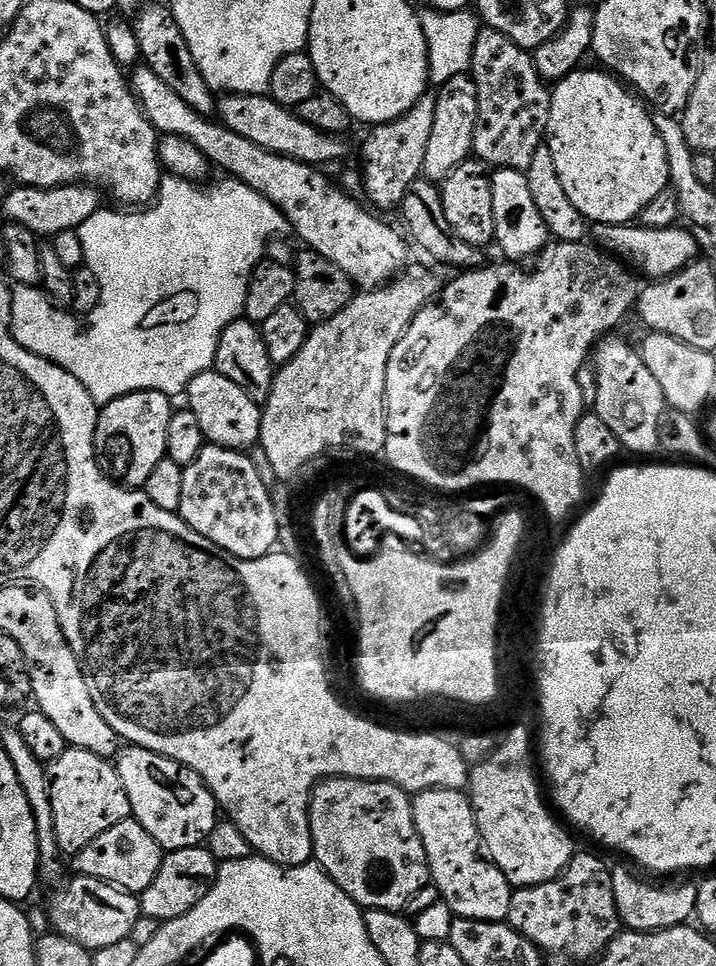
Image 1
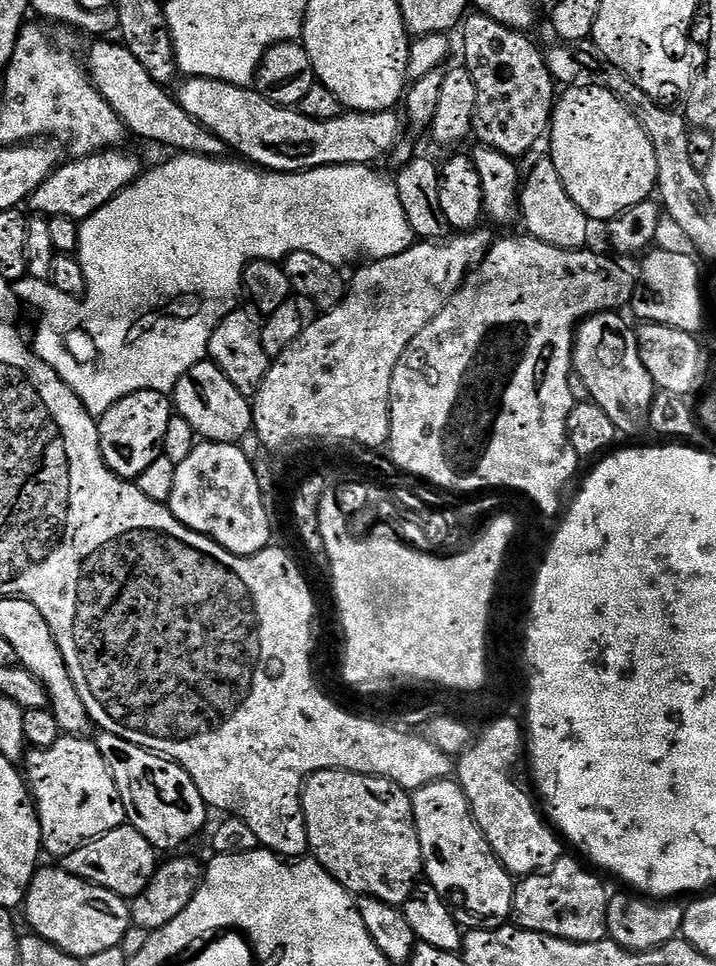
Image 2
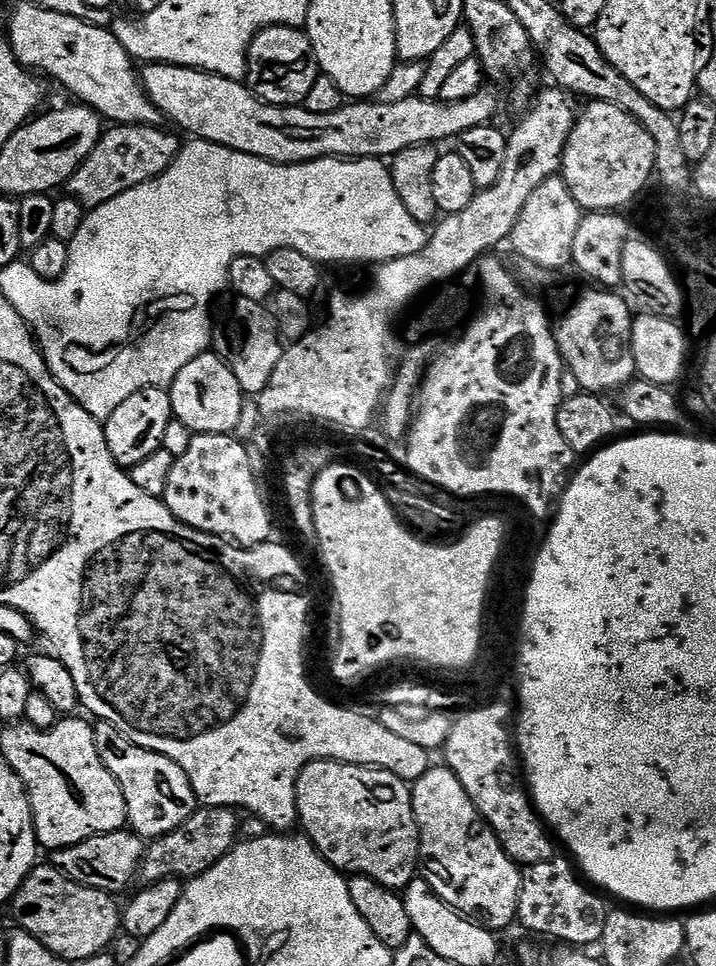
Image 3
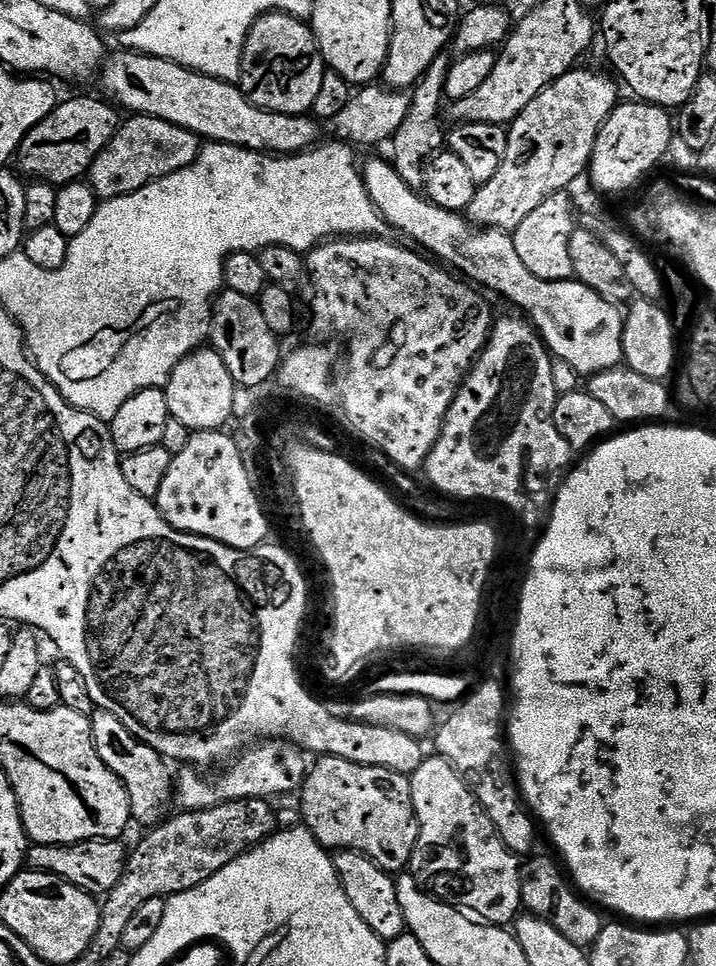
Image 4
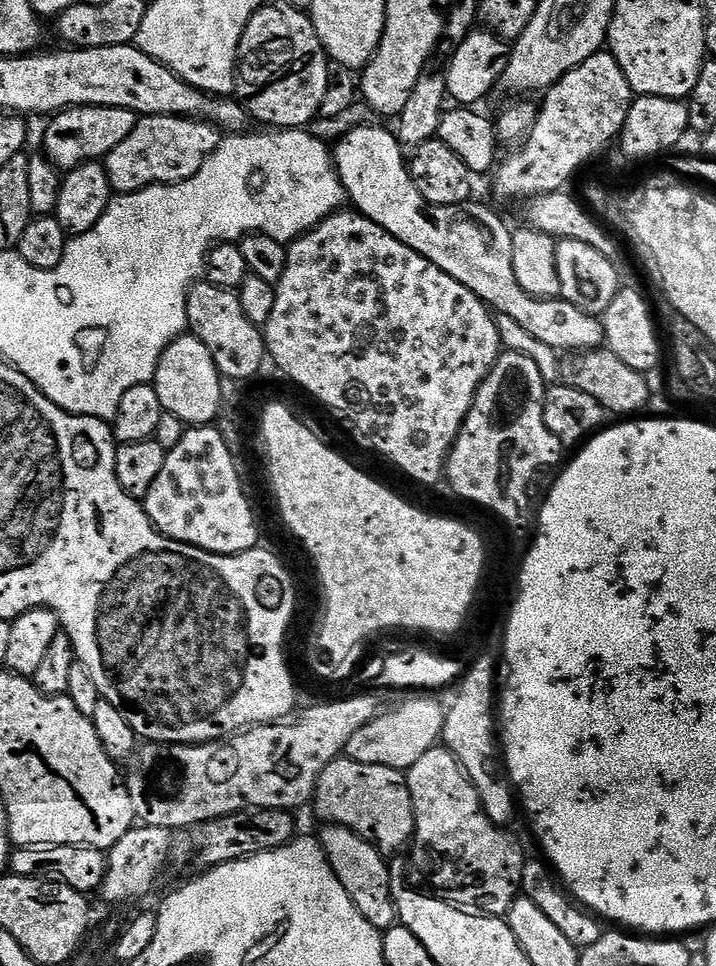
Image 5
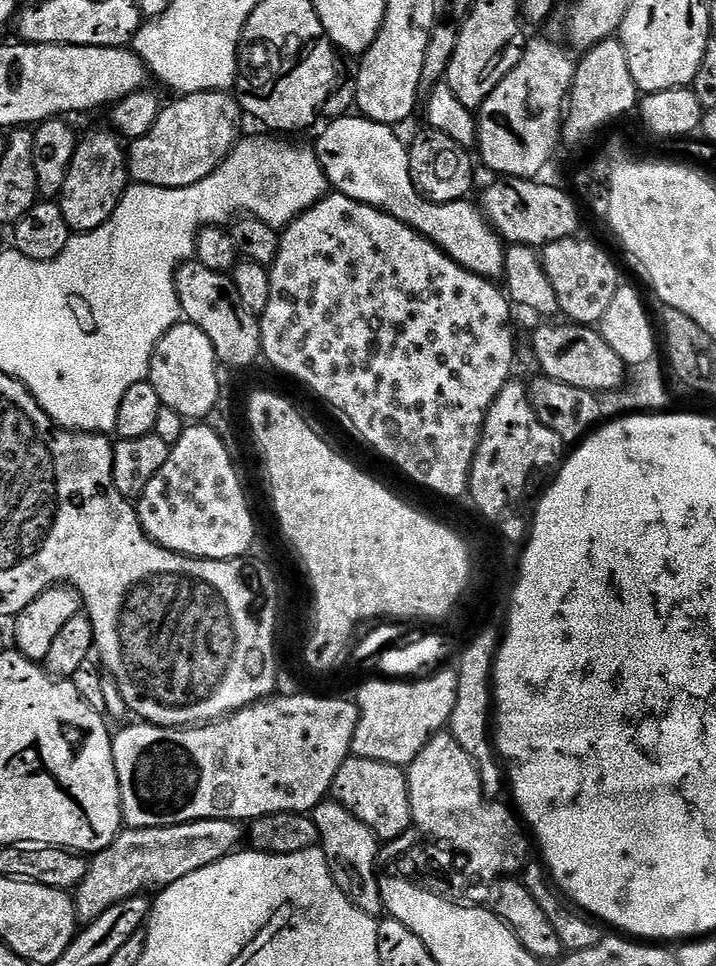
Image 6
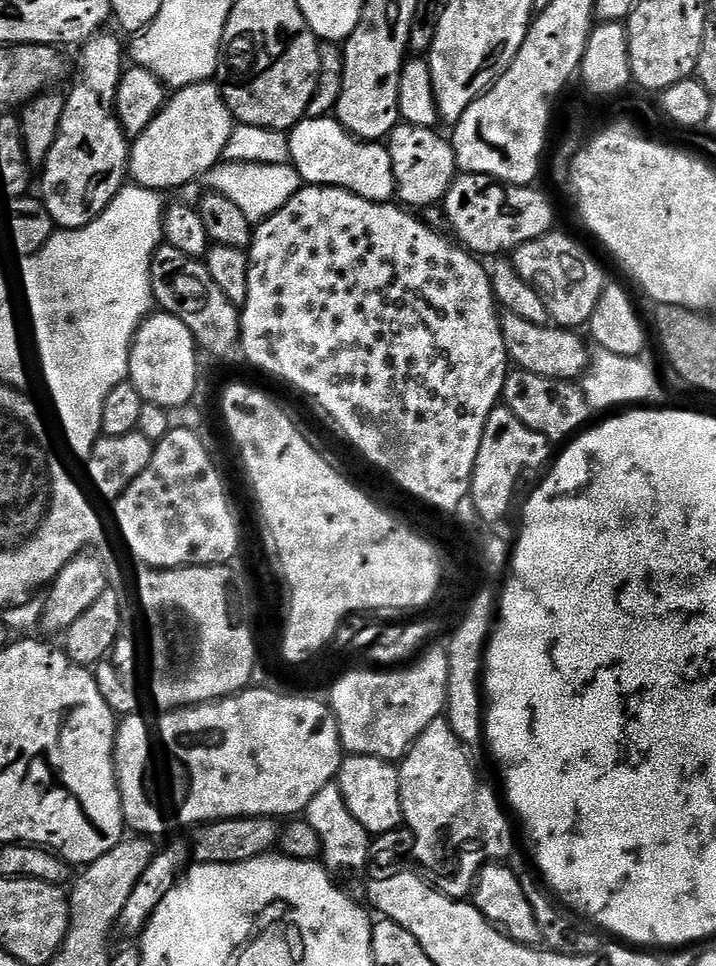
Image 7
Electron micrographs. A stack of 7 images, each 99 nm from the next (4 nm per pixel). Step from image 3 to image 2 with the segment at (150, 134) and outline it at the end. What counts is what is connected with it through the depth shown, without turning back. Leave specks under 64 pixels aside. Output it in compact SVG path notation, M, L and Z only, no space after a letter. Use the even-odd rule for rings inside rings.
M117 146L103 152L92 152L89 156L69 159L42 186L38 186L38 190L34 190L26 202L27 207L32 207L37 217L65 216L77 222L90 218L118 193L125 192L145 171L146 164L134 153L124 150Z

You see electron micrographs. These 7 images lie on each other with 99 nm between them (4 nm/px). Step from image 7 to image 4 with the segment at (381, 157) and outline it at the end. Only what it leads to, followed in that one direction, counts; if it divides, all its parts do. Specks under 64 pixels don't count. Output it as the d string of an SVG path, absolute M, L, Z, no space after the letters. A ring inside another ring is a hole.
M387 159L386 161L368 160L365 164L363 161L362 175L366 190L387 225L392 227L393 224L416 243L429 248L429 250L426 249L429 253L434 252L439 261L451 266L457 273L467 277L469 281L475 282L477 285L485 284L490 291L505 296L510 303L517 304L522 311L528 312L524 313L527 319L532 327L540 333L540 337L544 339L544 345L548 347L548 351L559 363L561 360L562 363L569 364L574 371L581 372L581 377L584 378L598 374L602 370L621 367L624 364L624 318L626 312L617 301L607 300L602 293L594 291L582 280L575 278L571 280L543 280L538 278L538 274L530 274L530 270L526 270L526 265L522 263L522 258L518 258L518 250L514 250L514 242L509 233L503 232L500 228L481 228L459 212L442 210L442 206L438 206L417 189L408 186L399 177L394 164Z

